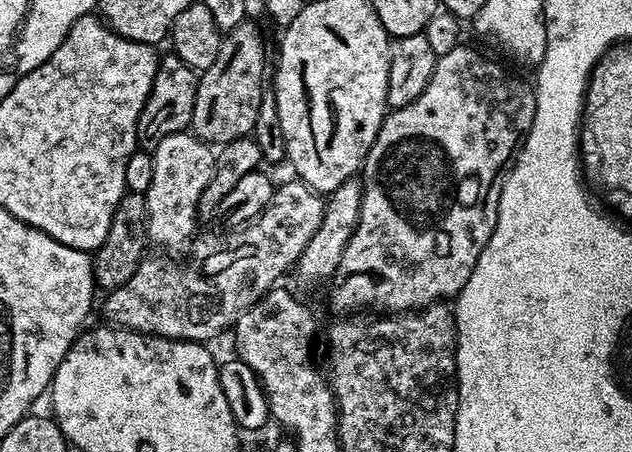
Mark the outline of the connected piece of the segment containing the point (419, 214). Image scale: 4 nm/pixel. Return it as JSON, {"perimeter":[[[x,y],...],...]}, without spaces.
{"perimeter":[[[465,45],[453,47],[449,53],[438,56],[424,93],[420,93],[416,101],[403,107],[393,108],[387,114],[376,133],[376,141],[372,141],[372,149],[368,149],[366,160],[362,163],[360,217],[348,245],[344,247],[344,257],[340,257],[340,265],[334,271],[332,282],[329,284],[330,303],[338,313],[362,313],[365,312],[362,311],[365,307],[375,307],[378,310],[375,312],[378,313],[417,311],[419,307],[450,301],[458,296],[464,285],[468,285],[468,277],[472,277],[472,269],[476,269],[476,261],[480,261],[480,253],[484,253],[484,245],[488,245],[496,229],[502,186],[506,184],[507,174],[522,146],[522,140],[532,129],[535,117],[534,92],[531,84],[509,75],[500,64],[493,63],[488,56],[481,55],[480,52],[473,51]]]}

